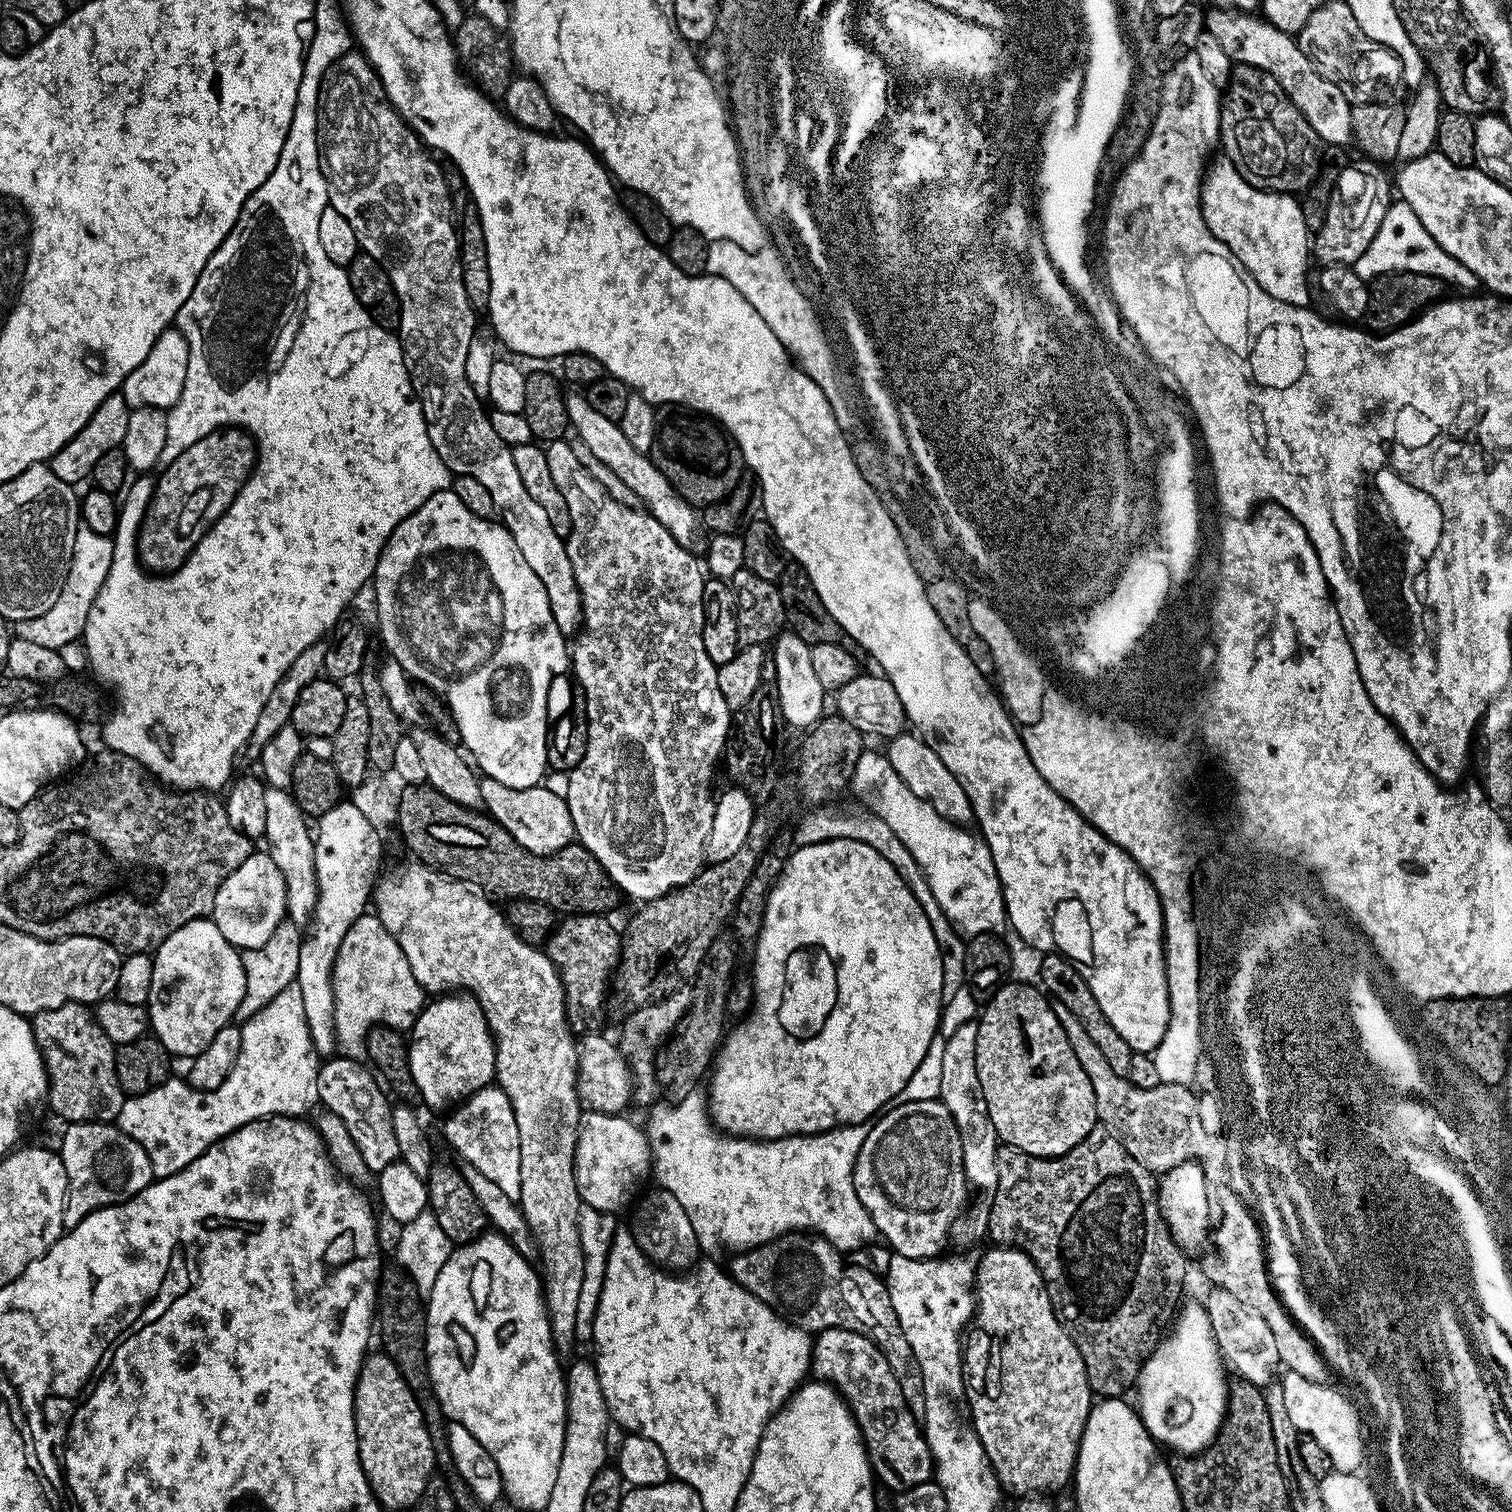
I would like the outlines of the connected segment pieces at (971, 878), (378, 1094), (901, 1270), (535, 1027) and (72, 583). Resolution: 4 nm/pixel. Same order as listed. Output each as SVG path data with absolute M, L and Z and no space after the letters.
M866 750L861 754L854 766L850 792L865 804L865 809L875 816L881 816L890 829L898 834L898 838L910 850L914 861L924 872L942 914L960 936L971 938L983 932L1003 933L1006 917L998 895L996 869L991 866L980 868L981 849L964 848L964 840L960 837L961 829L941 818L932 805L918 799L900 781L898 774L881 753L879 756L872 750Z
M332 1056L323 1061L318 1074L319 1103L342 1118L363 1162L373 1174L378 1174L386 1166L397 1163L400 1152L390 1118L391 1103L388 1104L377 1077L362 1067L359 1061L345 1056Z
M889 1255L888 1276L886 1283L890 1302L894 1306L894 1314L902 1326L902 1334L906 1342L910 1342L910 1350L914 1350L914 1358L918 1358L920 1368L932 1368L928 1372L928 1380L932 1380L932 1396L956 1398L964 1390L964 1366L962 1363L962 1337L974 1316L974 1285L976 1282L977 1261L944 1260L911 1260L905 1256Z
M411 862L405 868L397 872L388 872L384 877L377 879L374 884L374 912L380 917L382 926L396 939L398 946L402 946L402 954L406 954L406 962L410 962L410 970L414 970L414 978L418 978L420 987L428 994L448 994L453 990L463 990L467 995L475 996L480 1008L484 1011L484 1017L488 1023L488 1029L492 1031L492 1039L496 1042L496 1079L495 1083L510 1098L510 1106L514 1106L514 1118L518 1122L518 1138L520 1139L520 1169L522 1170L522 1186L520 1187L519 1206L524 1212L526 1222L532 1231L532 1237L536 1240L536 1251L538 1253L538 1264L542 1269L542 1291L544 1293L544 1305L548 1311L548 1321L552 1331L552 1342L556 1345L557 1353L565 1354L572 1347L577 1347L578 1341L575 1336L575 1323L577 1321L578 1298L581 1295L583 1278L583 1254L582 1245L579 1241L578 1220L581 1207L580 1195L574 1182L574 1150L576 1149L576 1131L580 1125L580 1114L582 1105L580 1095L576 1092L576 1053L578 1051L578 1040L568 1025L566 1018L566 1002L564 1001L564 987L556 968L550 962L550 958L539 947L522 942L518 934L508 925L505 913L495 908L493 901L485 893L475 889L463 880L455 880L444 872L426 864Z
M81 523L74 534L72 561L58 594L58 602L54 602L54 606L50 606L46 614L38 614L38 618L19 621L14 628L15 635L26 638L26 642L34 642L37 646L50 646L57 650L67 643L79 641L84 634L90 606L98 590L102 590L102 582L106 582L106 574L110 574L110 562L114 558L115 549L112 536L94 534L90 526Z

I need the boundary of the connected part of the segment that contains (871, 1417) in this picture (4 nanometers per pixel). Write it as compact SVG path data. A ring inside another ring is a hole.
M851 1326L823 1329L812 1345L810 1368L820 1375L817 1377L823 1383L832 1385L852 1409L852 1417L860 1427L860 1437L864 1439L864 1448L868 1451L868 1461L883 1487L903 1490L933 1479L931 1450L918 1417L906 1406L898 1378L894 1378L890 1362L886 1362L882 1350L871 1336Z

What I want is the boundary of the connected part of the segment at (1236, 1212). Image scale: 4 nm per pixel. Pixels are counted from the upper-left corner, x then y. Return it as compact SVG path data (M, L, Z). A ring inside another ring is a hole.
M1219 1170L1213 1176L1211 1173L1210 1188L1210 1196L1215 1207L1216 1204L1220 1207L1220 1225L1217 1226L1216 1233L1214 1233L1214 1228L1210 1236L1210 1240L1216 1243L1217 1254L1220 1255L1220 1265L1216 1268L1216 1276L1220 1279L1217 1280L1219 1287L1230 1290L1230 1294L1234 1294L1234 1298L1238 1298L1238 1302L1253 1308L1262 1318L1267 1332L1275 1334L1284 1330L1286 1336L1290 1336L1288 1324L1293 1318L1269 1279L1266 1245L1262 1229L1253 1209L1241 1200L1238 1193L1232 1191L1226 1183L1226 1176L1223 1171Z

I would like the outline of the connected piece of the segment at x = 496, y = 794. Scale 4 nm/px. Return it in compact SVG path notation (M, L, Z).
M489 776L479 781L478 787L483 811L497 820L511 834L514 842L518 842L518 846L526 846L526 850L534 854L549 856L573 843L576 831L567 799L552 794L543 786L514 790L510 786L502 786L502 782L494 782L494 778Z

